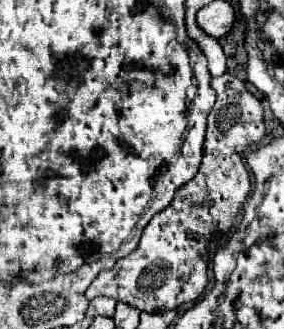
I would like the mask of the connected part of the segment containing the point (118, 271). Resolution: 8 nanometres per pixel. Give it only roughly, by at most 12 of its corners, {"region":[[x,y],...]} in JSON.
{"region":[[211,80],[203,162],[85,296],[191,306],[251,190],[263,106]]}

